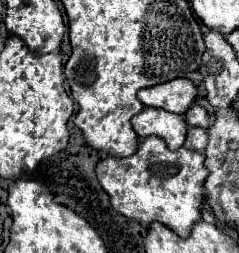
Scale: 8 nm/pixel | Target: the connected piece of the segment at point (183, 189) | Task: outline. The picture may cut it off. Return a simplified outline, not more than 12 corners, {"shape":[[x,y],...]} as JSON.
{"shape":[[147,137],[97,163],[113,209],[189,237],[203,155]]}

